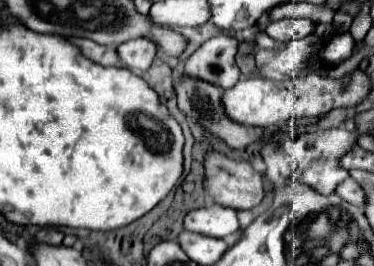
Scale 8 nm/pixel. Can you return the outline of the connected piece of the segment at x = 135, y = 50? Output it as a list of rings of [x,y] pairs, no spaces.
[[[135,38],[135,40],[127,40],[123,44],[117,46],[117,56],[123,62],[125,68],[129,70],[137,70],[137,72],[145,72],[149,70],[153,56],[155,56],[155,42],[149,38]]]

